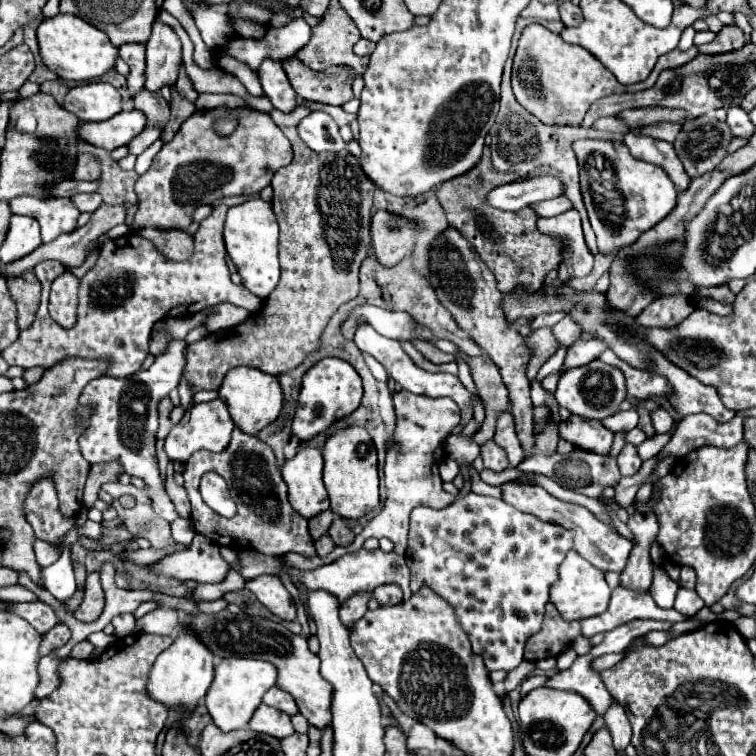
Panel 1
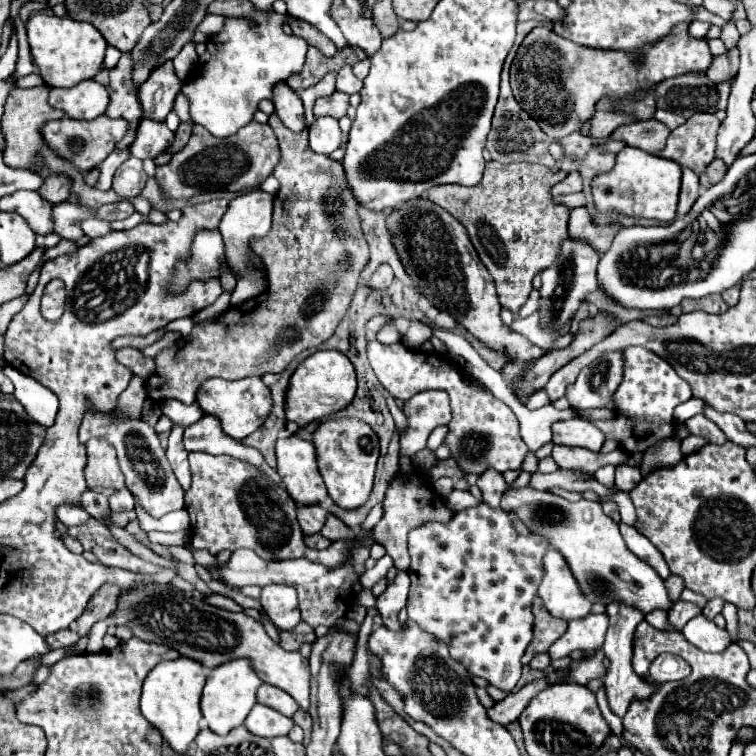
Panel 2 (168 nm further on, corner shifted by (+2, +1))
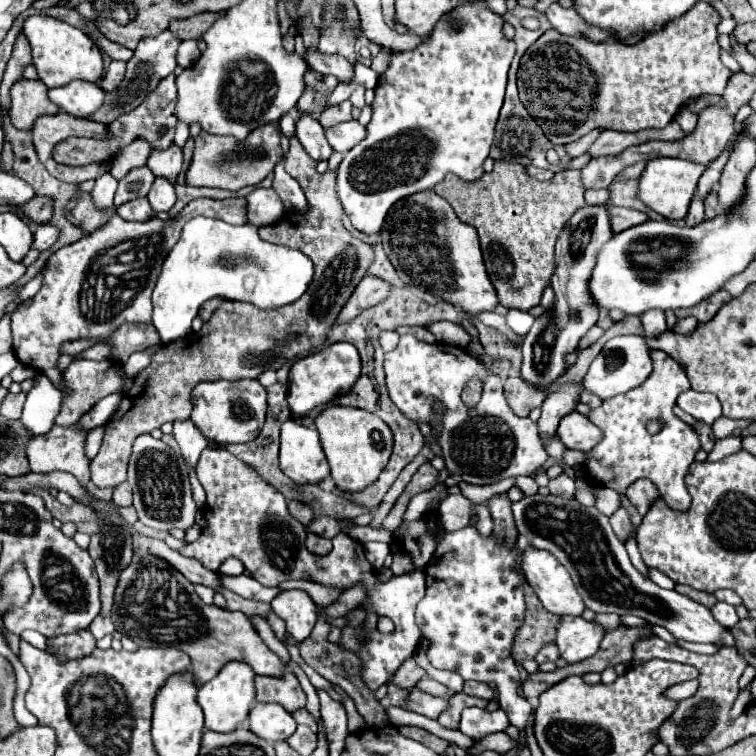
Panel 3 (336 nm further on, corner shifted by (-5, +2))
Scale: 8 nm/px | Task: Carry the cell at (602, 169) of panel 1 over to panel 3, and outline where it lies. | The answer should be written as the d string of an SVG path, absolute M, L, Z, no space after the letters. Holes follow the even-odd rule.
M652 159L652 161L648 161L648 165L644 167L644 171L638 179L636 197L646 207L650 207L652 211L660 213L666 219L684 219L702 171L704 171L702 165L684 161L684 159Z

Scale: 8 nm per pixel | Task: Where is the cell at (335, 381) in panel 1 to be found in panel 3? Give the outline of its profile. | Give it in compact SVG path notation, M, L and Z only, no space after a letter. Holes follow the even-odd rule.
M334 343L318 353L306 355L298 359L290 369L290 383L288 383L288 403L294 415L304 417L314 407L328 405L338 397L338 393L350 393L354 383L360 377L360 355L358 349L350 343Z

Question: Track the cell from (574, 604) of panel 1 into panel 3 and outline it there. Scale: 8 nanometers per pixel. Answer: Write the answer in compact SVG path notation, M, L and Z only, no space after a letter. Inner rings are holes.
M526 547L522 555L522 569L526 581L550 613L560 617L584 613L584 601L578 595L570 573L550 551Z

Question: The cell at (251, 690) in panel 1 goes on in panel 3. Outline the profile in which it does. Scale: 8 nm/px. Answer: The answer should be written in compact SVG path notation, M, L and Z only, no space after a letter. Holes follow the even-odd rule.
M230 661L226 663L226 667L220 669L220 673L210 679L208 683L204 683L198 691L198 703L204 711L204 725L210 731L218 731L218 733L228 733L234 731L238 727L238 723L248 719L248 713L254 705L256 699L256 689L254 689L254 673L250 669L250 665L246 665L244 661Z

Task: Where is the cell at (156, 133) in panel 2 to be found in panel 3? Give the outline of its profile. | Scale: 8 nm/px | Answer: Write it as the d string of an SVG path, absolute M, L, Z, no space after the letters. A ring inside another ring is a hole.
M170 145L170 149L152 149L146 165L154 175L166 177L170 179L170 183L174 183L182 167L182 149L176 145Z

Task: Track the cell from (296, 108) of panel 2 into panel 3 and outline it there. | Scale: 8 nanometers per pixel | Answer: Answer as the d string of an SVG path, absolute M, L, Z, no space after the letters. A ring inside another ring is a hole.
M302 113L298 117L298 121L296 121L296 137L300 139L306 153L316 161L328 159L332 155L332 147L326 143L322 125L310 113Z

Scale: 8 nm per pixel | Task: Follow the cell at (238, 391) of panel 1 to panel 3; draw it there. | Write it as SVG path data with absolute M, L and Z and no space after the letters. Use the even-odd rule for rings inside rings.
M240 379L240 381L206 381L192 391L194 411L190 419L202 431L208 441L226 443L248 443L258 437L264 417L266 417L266 389L258 379Z

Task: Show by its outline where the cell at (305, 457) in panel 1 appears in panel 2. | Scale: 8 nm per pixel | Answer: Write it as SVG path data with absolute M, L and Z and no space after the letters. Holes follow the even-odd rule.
M289 436L289 438L277 440L277 472L283 478L283 484L287 486L289 496L297 504L317 504L327 496L323 478L317 468L315 446L307 440L301 440L299 436Z

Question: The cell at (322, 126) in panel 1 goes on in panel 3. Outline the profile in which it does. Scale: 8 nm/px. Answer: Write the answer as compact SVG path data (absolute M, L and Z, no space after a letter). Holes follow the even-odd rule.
M344 121L338 125L332 125L330 129L324 129L324 137L330 143L330 147L338 153L350 151L358 141L366 137L366 127L362 127L358 121Z

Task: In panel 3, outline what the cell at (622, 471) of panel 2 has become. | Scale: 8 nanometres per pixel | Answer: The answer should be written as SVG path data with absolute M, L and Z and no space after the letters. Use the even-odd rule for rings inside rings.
M638 479L638 481L634 481L634 485L630 485L626 489L626 495L634 503L634 507L640 511L640 515L644 515L648 511L648 507L652 505L652 501L658 497L658 489L654 489L652 481Z

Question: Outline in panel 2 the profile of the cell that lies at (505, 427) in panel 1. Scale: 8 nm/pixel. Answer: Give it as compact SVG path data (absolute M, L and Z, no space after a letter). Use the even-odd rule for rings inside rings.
M377 340L369 342L369 362L379 378L381 386L397 400L407 402L411 396L423 390L445 390L451 400L453 418L449 422L449 432L445 436L445 444L451 450L451 458L465 474L483 474L485 470L493 468L497 472L505 470L521 470L521 464L529 452L525 442L519 434L519 422L511 408L497 400L485 384L473 384L471 380L465 382L465 374L451 366L447 354L427 352L427 360L423 352L411 350L401 342L383 346Z

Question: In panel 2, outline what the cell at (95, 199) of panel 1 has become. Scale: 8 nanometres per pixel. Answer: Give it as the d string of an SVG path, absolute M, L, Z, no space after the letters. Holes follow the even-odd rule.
M61 202L59 206L53 206L51 218L53 218L53 232L59 234L61 238L67 240L75 240L79 236L83 236L83 230L79 228L79 220L91 216L93 210L81 206L81 204L69 204L69 202Z

